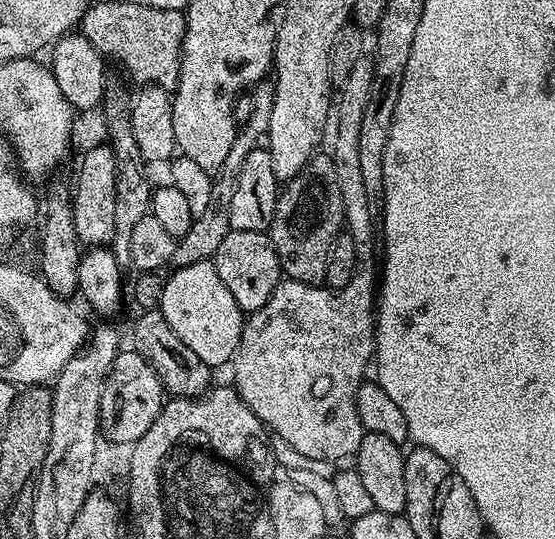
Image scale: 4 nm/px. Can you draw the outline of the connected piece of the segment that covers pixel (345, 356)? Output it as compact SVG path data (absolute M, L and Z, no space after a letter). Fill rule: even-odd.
M364 57L360 61L356 61L355 67L352 68L352 77L348 77L348 81L337 92L336 95L336 123L338 119L338 128L334 131L334 151L332 150L332 158L336 165L336 185L340 185L340 197L344 205L345 213L343 222L346 233L352 237L353 245L356 248L356 263L354 275L350 279L350 291L341 291L331 289L325 285L315 285L313 283L296 283L293 281L283 281L279 283L276 290L272 293L272 297L268 297L268 301L259 311L249 312L248 318L242 324L242 340L238 346L238 354L232 360L232 368L234 367L233 386L236 388L239 397L248 405L248 409L252 409L252 413L256 413L256 417L260 417L262 426L269 429L275 436L286 442L285 446L289 450L298 453L304 453L304 457L312 457L316 461L328 461L337 464L338 459L346 459L357 456L360 449L360 441L364 434L362 430L362 422L356 413L356 393L358 386L367 378L366 366L371 366L374 359L374 329L376 326L376 286L378 283L378 261L373 255L373 227L367 207L367 191L364 189L363 174L360 173L359 162L359 134L360 121L364 116L365 106L368 104L369 90L372 89L373 79L373 58Z

